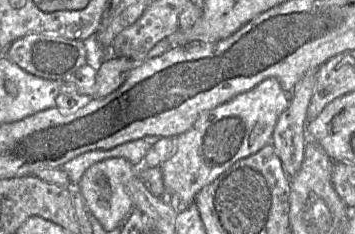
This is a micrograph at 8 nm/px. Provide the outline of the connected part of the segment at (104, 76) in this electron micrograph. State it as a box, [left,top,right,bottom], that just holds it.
[94,57,138,98]

